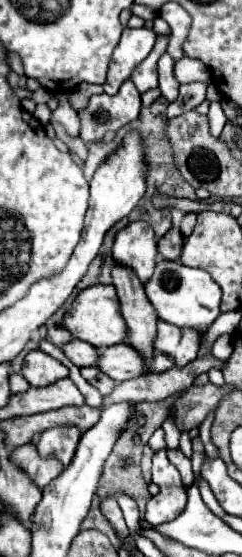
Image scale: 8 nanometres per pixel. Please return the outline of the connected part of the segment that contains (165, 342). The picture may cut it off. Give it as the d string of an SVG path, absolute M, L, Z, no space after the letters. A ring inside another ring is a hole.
M157 321L155 349L171 355L177 365L185 365L197 357L199 351L199 333L191 329L175 327L173 323Z

